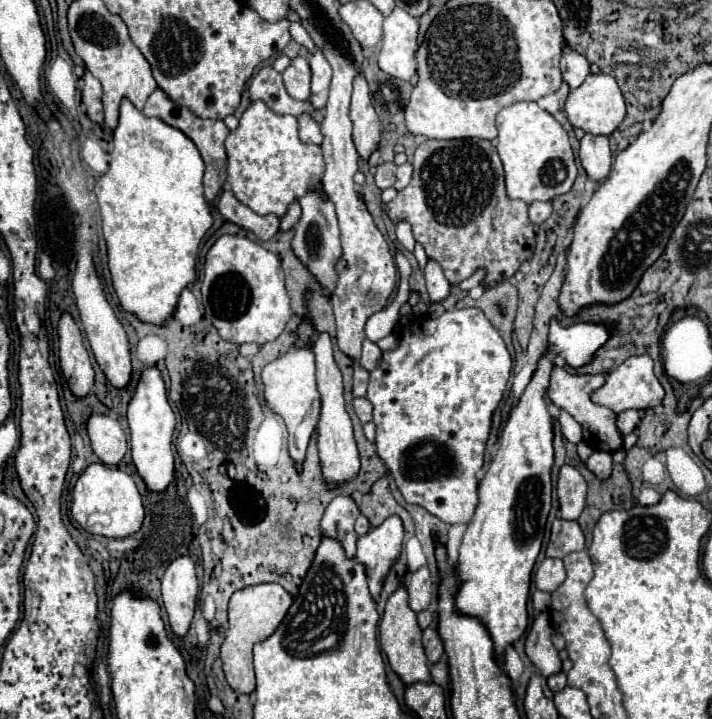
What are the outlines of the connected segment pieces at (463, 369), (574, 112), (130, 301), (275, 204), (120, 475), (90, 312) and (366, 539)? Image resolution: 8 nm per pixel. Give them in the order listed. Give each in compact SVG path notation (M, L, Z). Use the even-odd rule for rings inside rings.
M472 307L472 309L452 309L446 311L440 317L416 317L412 321L410 327L406 327L400 335L400 343L396 349L390 351L382 351L382 361L380 365L370 373L370 385L368 385L368 401L374 405L374 425L376 425L376 453L378 457L386 463L392 479L396 481L400 493L404 495L404 499L408 503L420 505L424 507L428 513L432 513L434 517L442 519L444 523L468 523L470 517L474 515L476 503L478 503L478 479L476 473L480 471L480 467L484 465L484 451L486 451L486 441L490 437L490 427L492 427L492 415L496 411L496 407L502 401L506 383L510 379L510 371L512 371L512 357L506 349L504 339L500 337L500 333L496 331L496 327L486 319L486 315Z
M590 73L578 89L572 89L568 93L564 111L574 127L580 127L592 135L610 135L622 123L626 115L626 103L614 77L608 77L606 73Z
M128 99L120 105L120 123L112 137L110 157L108 173L96 181L96 197L108 247L112 285L124 311L136 315L142 323L162 327L174 315L182 289L196 277L200 241L213 224L202 191L204 161L196 145L180 129L156 117L144 117Z
M264 101L252 103L240 125L226 139L228 153L228 183L238 201L258 215L274 213L282 217L294 199L300 199L308 189L318 189L324 173L320 145L306 145L298 139L298 123L292 115L272 113Z
M92 463L76 481L74 489L72 489L72 517L90 533L94 535L102 535L102 537L128 537L132 533L136 533L144 521L144 507L142 497L136 489L134 479L120 471L120 469L112 469L110 465L104 463ZM100 515L104 517L104 523L98 519L98 523L94 523L94 519Z
M90 247L80 249L78 253L78 265L76 265L76 273L72 279L72 289L74 289L74 298L79 312L79 318L83 330L86 331L90 349L96 357L96 363L100 365L100 369L104 371L106 379L116 387L116 389L124 389L130 379L132 379L132 361L130 361L130 343L126 339L126 331L120 325L120 321L116 319L110 303L104 297L104 291L100 287L98 275L94 271L94 263L90 257Z
M388 517L380 527L370 529L358 539L358 551L354 559L364 565L374 599L378 599L380 595L384 575L388 573L394 559L400 555L402 537L402 521L398 517Z

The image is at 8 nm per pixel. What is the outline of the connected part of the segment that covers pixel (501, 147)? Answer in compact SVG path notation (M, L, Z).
M514 103L496 115L498 155L504 163L506 193L510 199L552 201L572 189L576 179L574 153L564 127L536 103Z

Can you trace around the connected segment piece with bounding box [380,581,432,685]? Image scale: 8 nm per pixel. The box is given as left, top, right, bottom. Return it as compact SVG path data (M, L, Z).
M400 581L398 589L388 599L384 617L380 621L380 647L386 653L390 667L398 673L398 677L404 681L404 685L432 679L430 669L428 669L428 659L426 659L424 647L420 643L420 635L422 635L422 629L418 627L416 613L408 607L408 593L404 587L404 581Z

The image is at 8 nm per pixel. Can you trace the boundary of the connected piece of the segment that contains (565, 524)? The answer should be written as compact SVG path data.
M556 519L552 523L552 535L550 535L546 555L562 559L572 551L582 551L582 549L586 549L586 537L578 521Z

